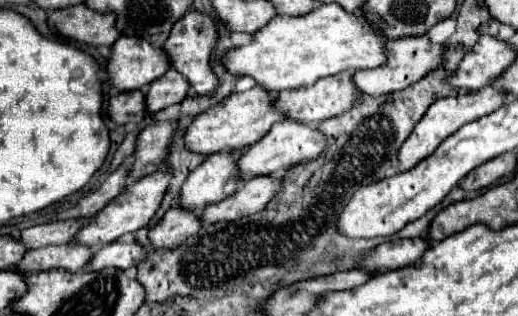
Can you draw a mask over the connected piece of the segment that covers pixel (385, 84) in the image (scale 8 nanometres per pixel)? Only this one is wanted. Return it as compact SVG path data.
M403 37L403 39L387 41L385 43L387 63L381 67L375 67L375 69L355 71L353 83L355 83L357 91L361 91L363 95L373 95L373 97L399 91L399 89L409 87L411 83L417 83L419 79L423 79L423 75L427 75L427 71L433 71L435 67L439 67L441 49L443 49L443 45L433 45L427 41L427 37Z

